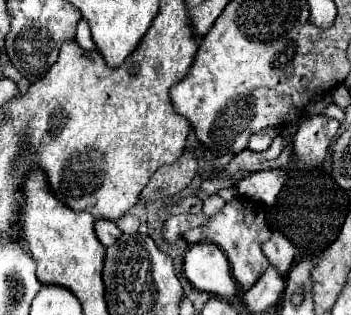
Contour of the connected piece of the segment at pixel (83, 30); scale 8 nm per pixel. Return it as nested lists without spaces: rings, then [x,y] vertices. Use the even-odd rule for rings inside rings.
[[[80,20],[80,22],[78,22],[76,40],[78,40],[78,44],[80,44],[84,50],[92,50],[92,48],[94,48],[94,40],[92,40],[90,26],[88,26],[88,22],[86,22],[86,20]]]

